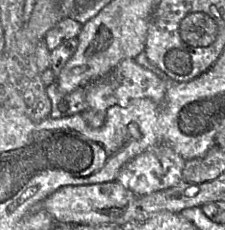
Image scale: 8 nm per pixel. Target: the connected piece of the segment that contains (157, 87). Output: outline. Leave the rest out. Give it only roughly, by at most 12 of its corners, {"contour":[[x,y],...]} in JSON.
{"contour":[[135,59],[84,86],[81,114],[100,128],[107,110],[149,98],[162,105],[166,79]]}

